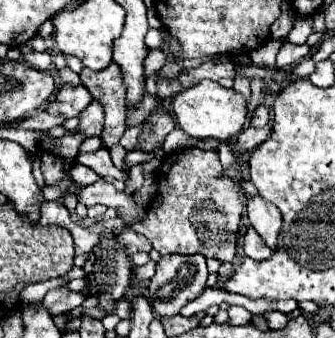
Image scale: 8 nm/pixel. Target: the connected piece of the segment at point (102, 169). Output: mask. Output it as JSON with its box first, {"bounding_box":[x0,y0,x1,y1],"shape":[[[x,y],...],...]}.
{"bounding_box":[77,147,129,181],"shape":[[[101,147],[101,149],[95,151],[95,153],[83,153],[83,155],[79,155],[79,157],[77,157],[77,163],[93,169],[99,177],[111,175],[113,179],[121,179],[121,181],[127,181],[127,179],[129,179],[127,171],[117,169],[117,167],[113,165],[113,161],[111,161],[111,157],[109,157],[109,151],[107,151],[105,147]]]}

